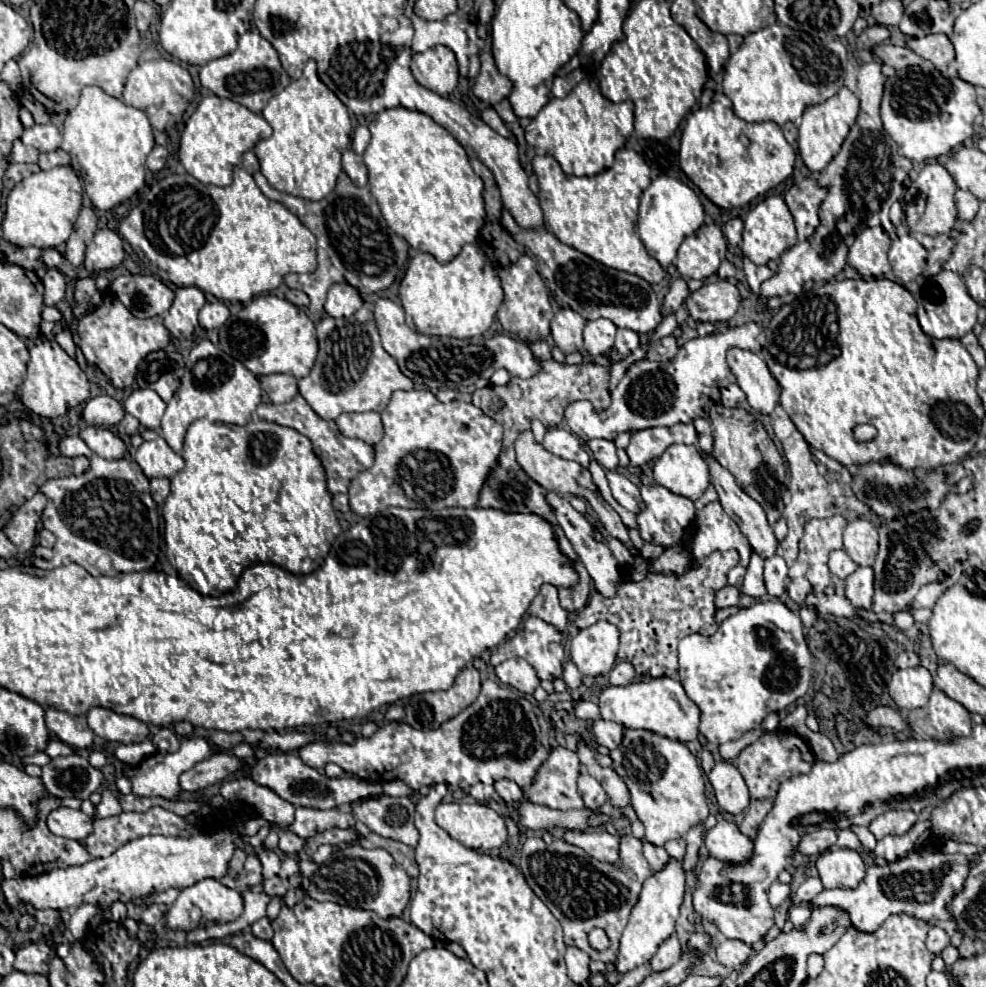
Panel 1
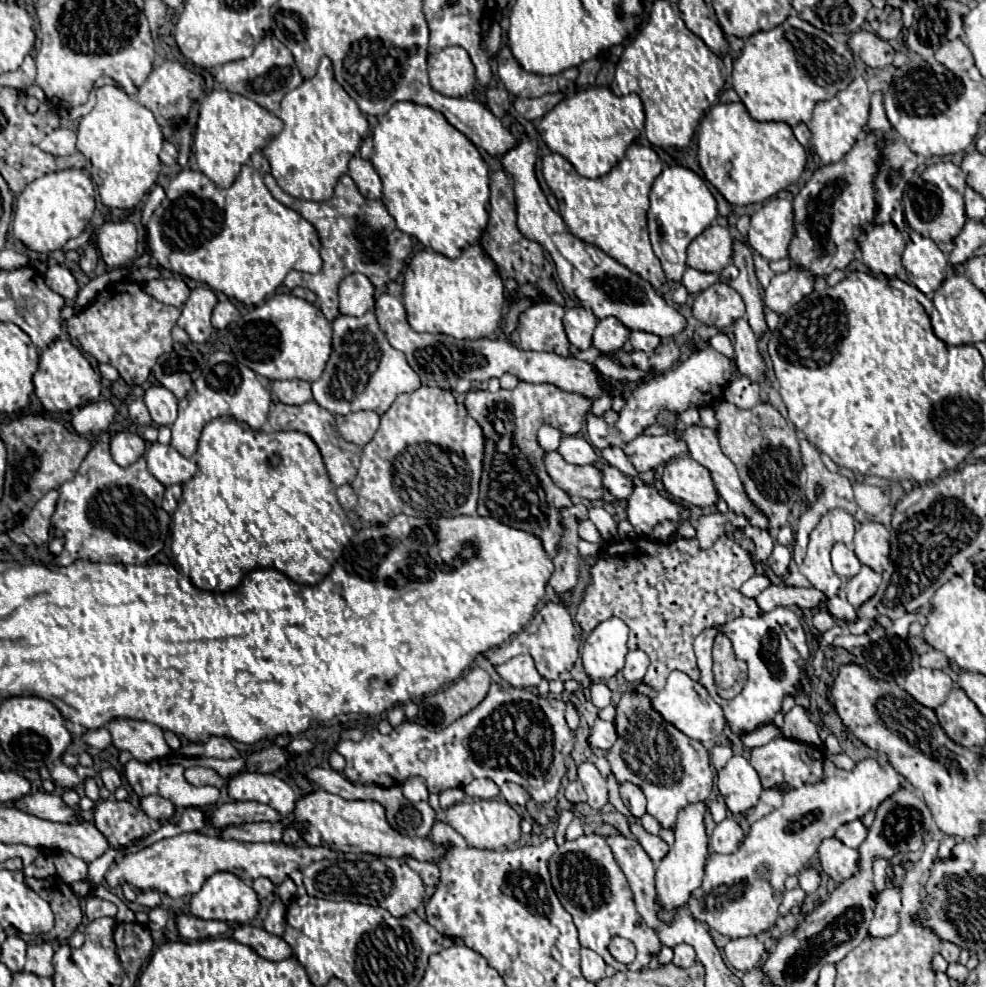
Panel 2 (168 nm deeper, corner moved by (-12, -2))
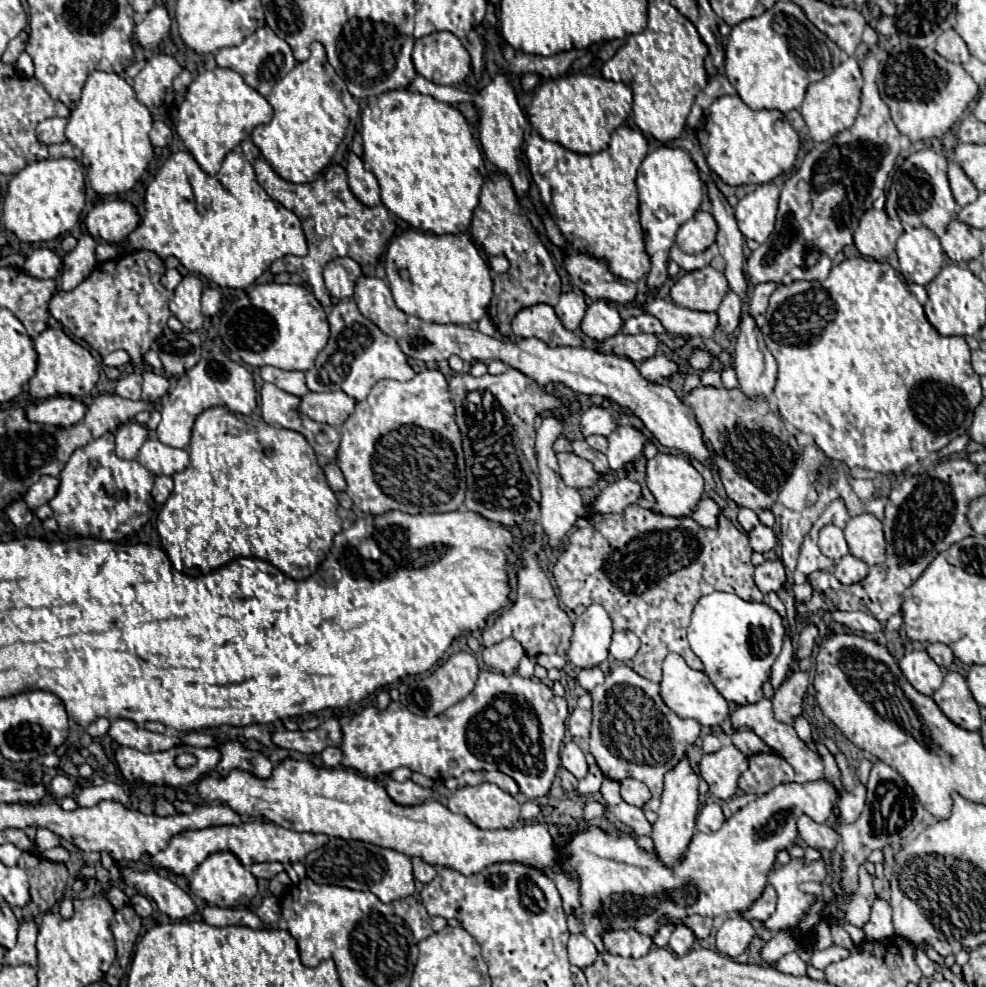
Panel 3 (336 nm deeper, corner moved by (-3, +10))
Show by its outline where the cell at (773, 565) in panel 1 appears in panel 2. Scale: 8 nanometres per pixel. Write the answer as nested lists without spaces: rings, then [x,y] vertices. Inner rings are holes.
[[[774,543],[774,551],[772,551],[768,563],[770,563],[770,569],[776,573],[776,577],[784,577],[788,573],[790,561],[792,561],[792,555],[790,555],[788,547]]]

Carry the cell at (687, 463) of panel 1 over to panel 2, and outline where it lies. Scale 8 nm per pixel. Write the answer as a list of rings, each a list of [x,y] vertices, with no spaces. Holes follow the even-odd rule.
[[[680,455],[666,463],[662,483],[666,491],[686,505],[712,507],[718,501],[710,471],[690,455]]]

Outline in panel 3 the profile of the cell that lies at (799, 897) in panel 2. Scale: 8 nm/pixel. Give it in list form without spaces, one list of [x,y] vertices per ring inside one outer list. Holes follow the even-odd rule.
[[[767,885],[765,891],[763,891],[763,895],[761,895],[761,897],[759,897],[747,911],[743,911],[741,915],[743,915],[747,921],[751,921],[751,919],[765,921],[765,917],[769,917],[769,915],[773,913],[773,909],[775,909],[775,901],[777,901],[777,895],[773,893],[773,887]]]

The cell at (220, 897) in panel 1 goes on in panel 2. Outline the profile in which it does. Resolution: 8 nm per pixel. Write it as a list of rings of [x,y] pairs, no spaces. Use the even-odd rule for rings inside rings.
[[[214,873],[190,899],[190,913],[200,919],[248,923],[258,913],[258,897],[252,887],[234,873]]]

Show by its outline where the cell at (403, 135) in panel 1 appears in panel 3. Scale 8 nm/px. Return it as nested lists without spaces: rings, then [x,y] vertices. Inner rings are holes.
[[[407,89],[387,91],[362,110],[361,137],[363,163],[377,177],[381,187],[381,203],[391,213],[415,229],[437,235],[467,231],[483,185],[483,155],[473,139],[467,119],[457,107]]]

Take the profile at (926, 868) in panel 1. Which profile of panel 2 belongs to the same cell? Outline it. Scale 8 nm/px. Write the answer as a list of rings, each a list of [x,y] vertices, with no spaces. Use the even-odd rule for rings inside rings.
[[[888,885],[876,895],[874,919],[870,923],[872,937],[888,937],[898,931],[898,913],[900,913],[900,895],[902,889]]]

